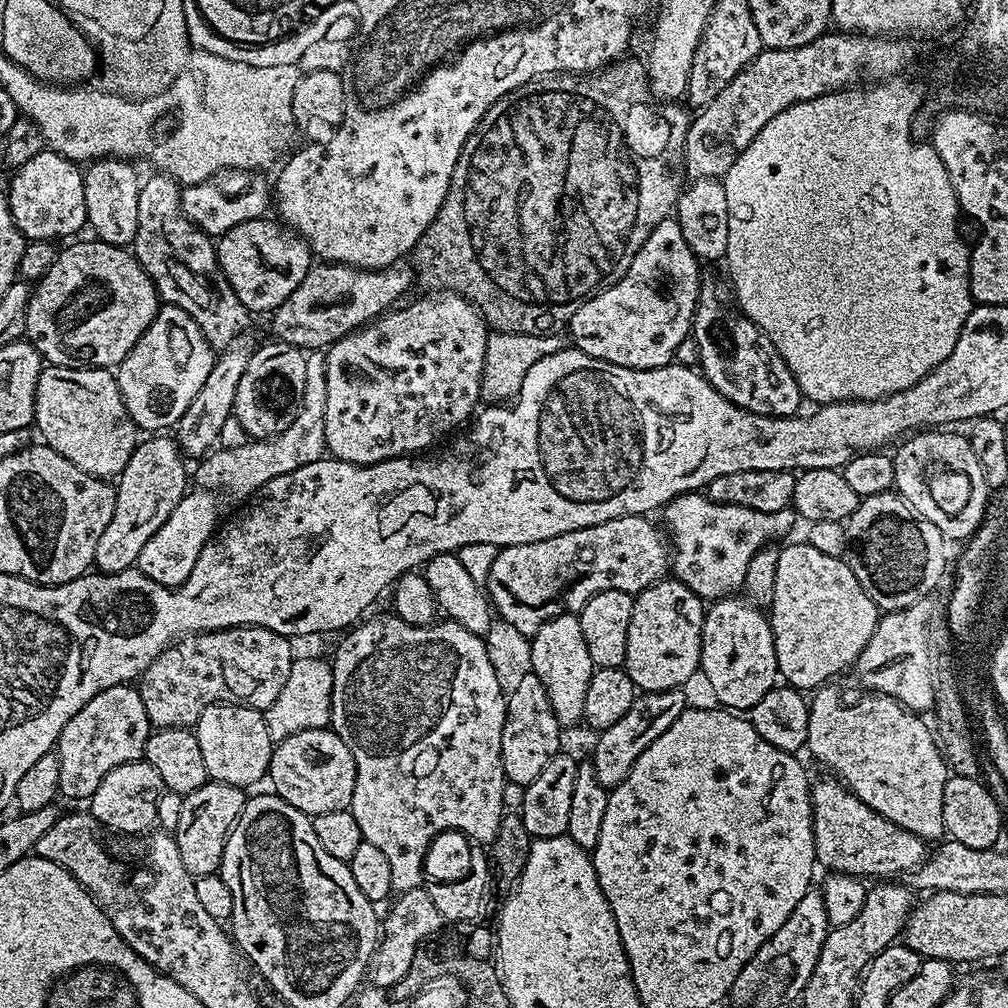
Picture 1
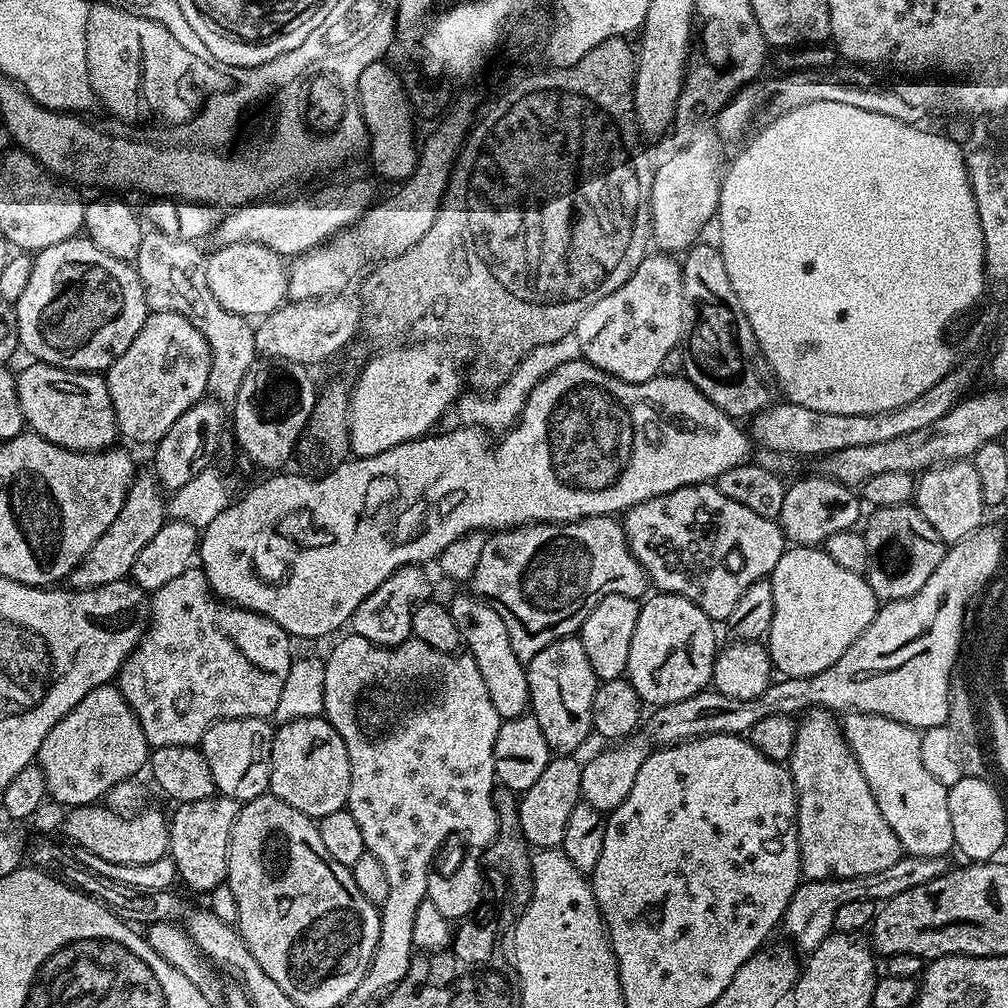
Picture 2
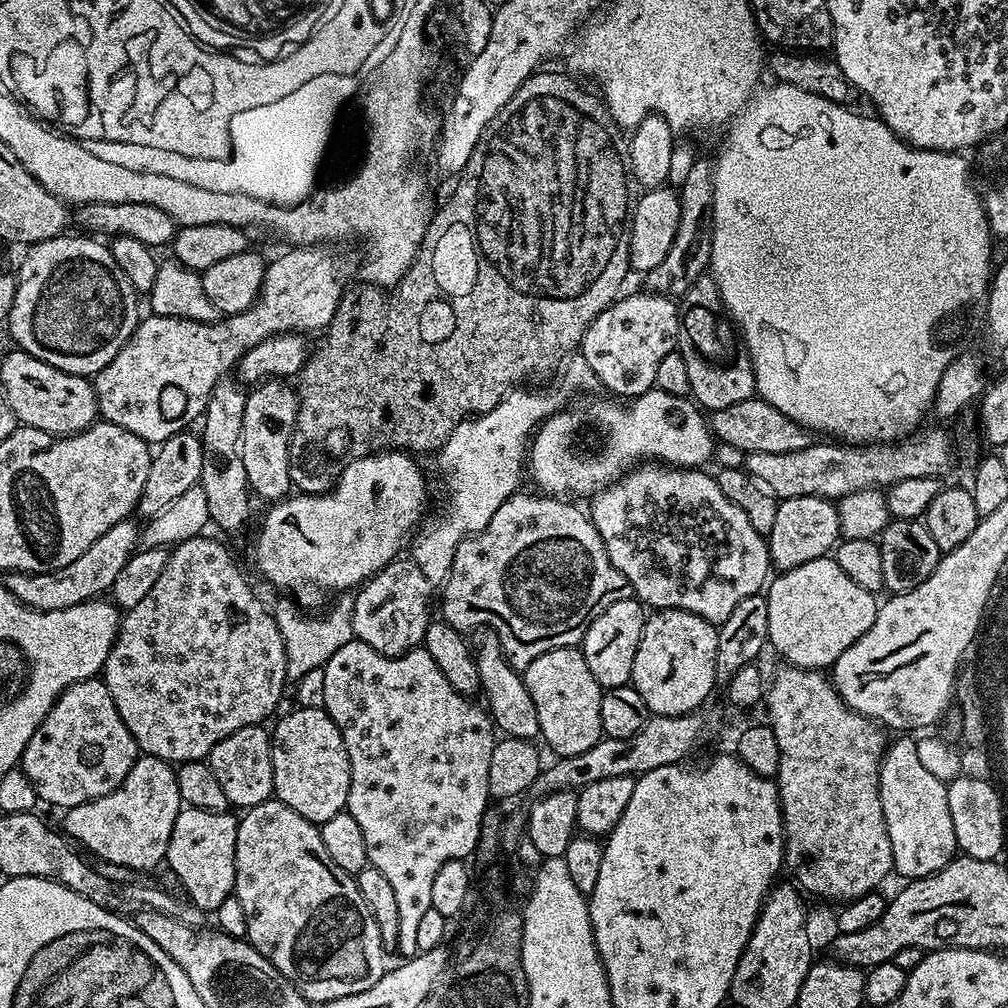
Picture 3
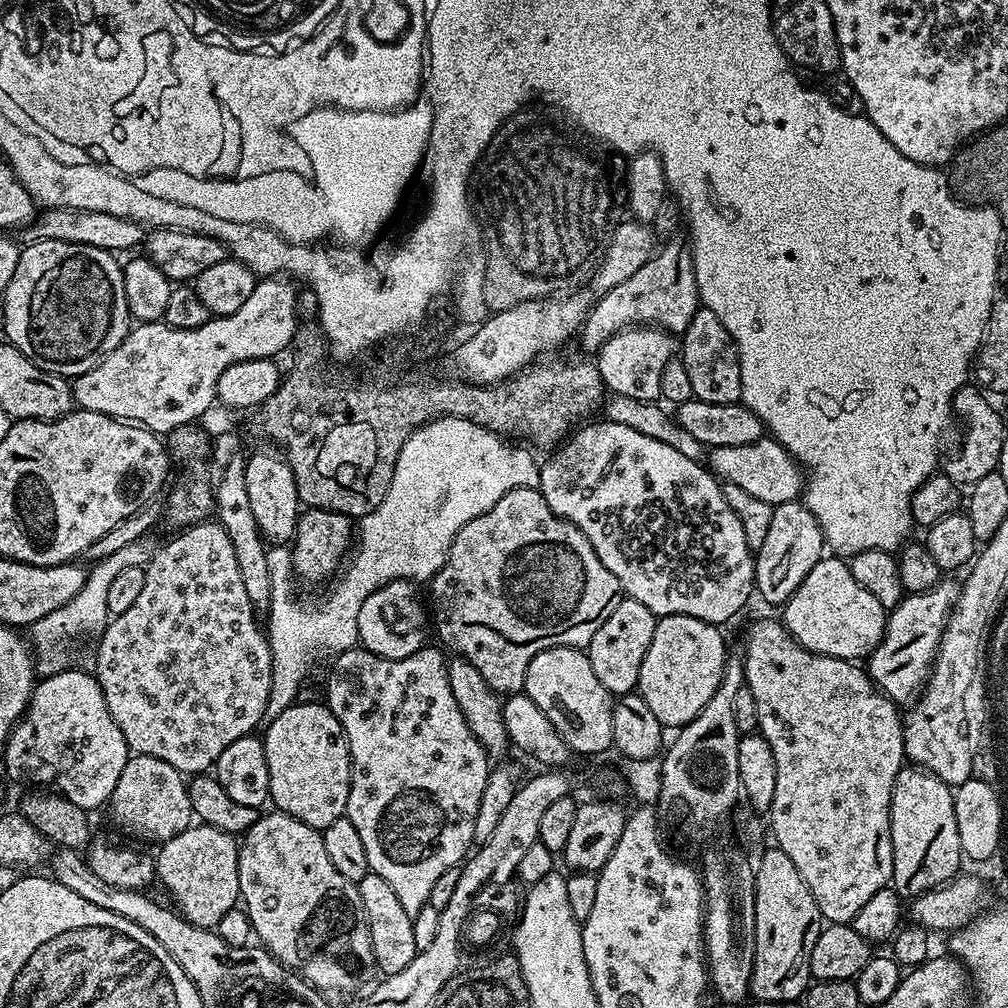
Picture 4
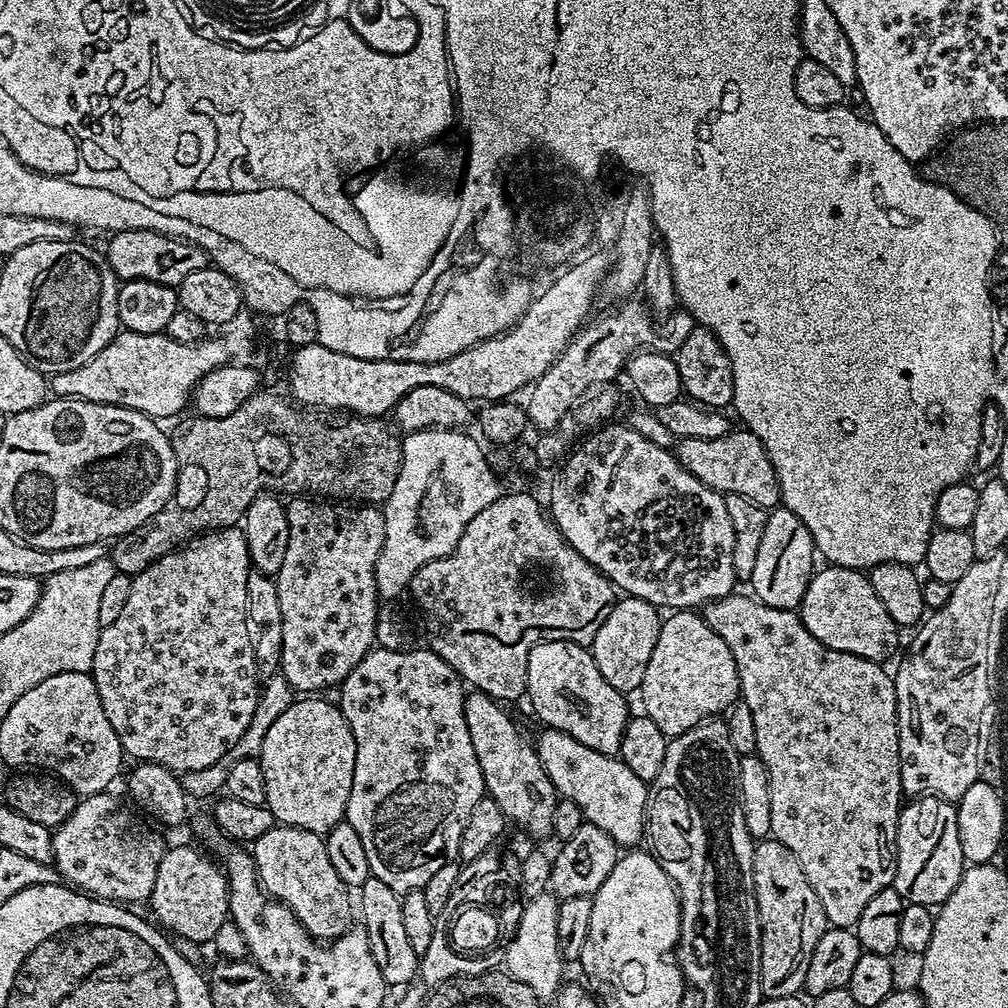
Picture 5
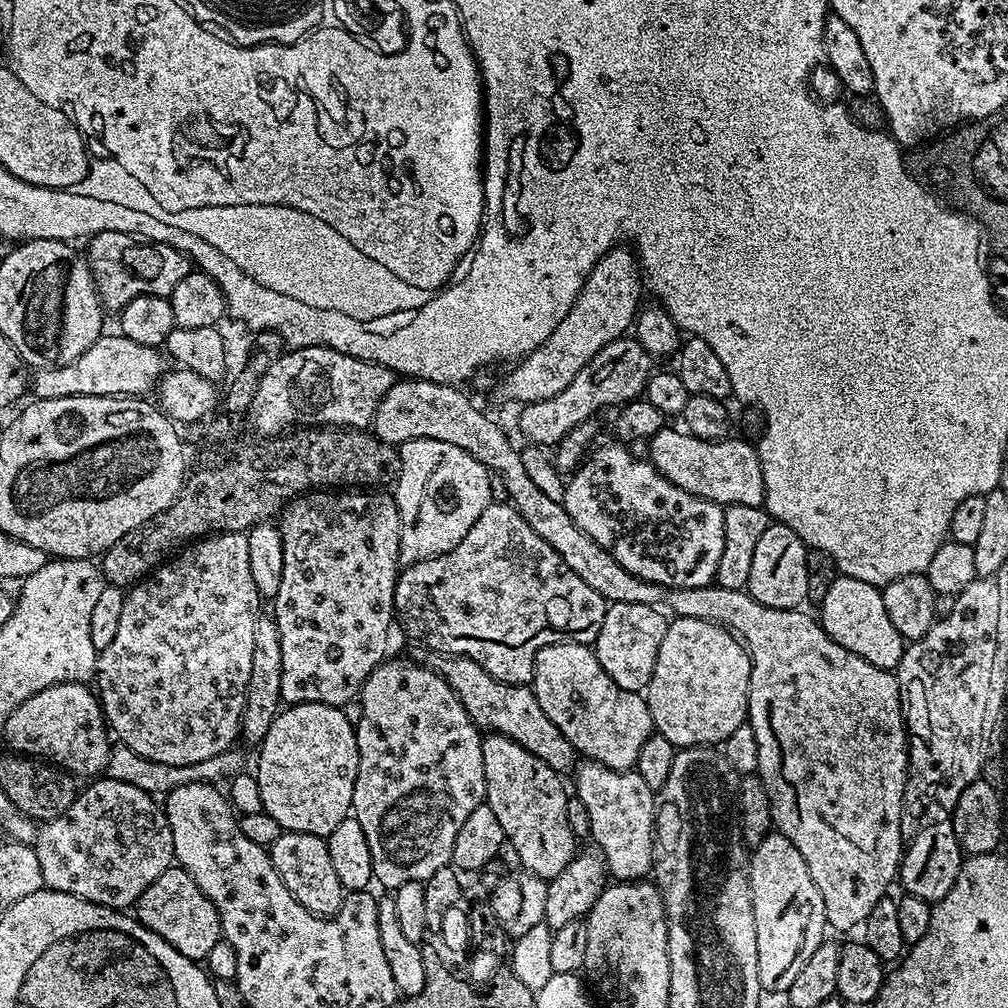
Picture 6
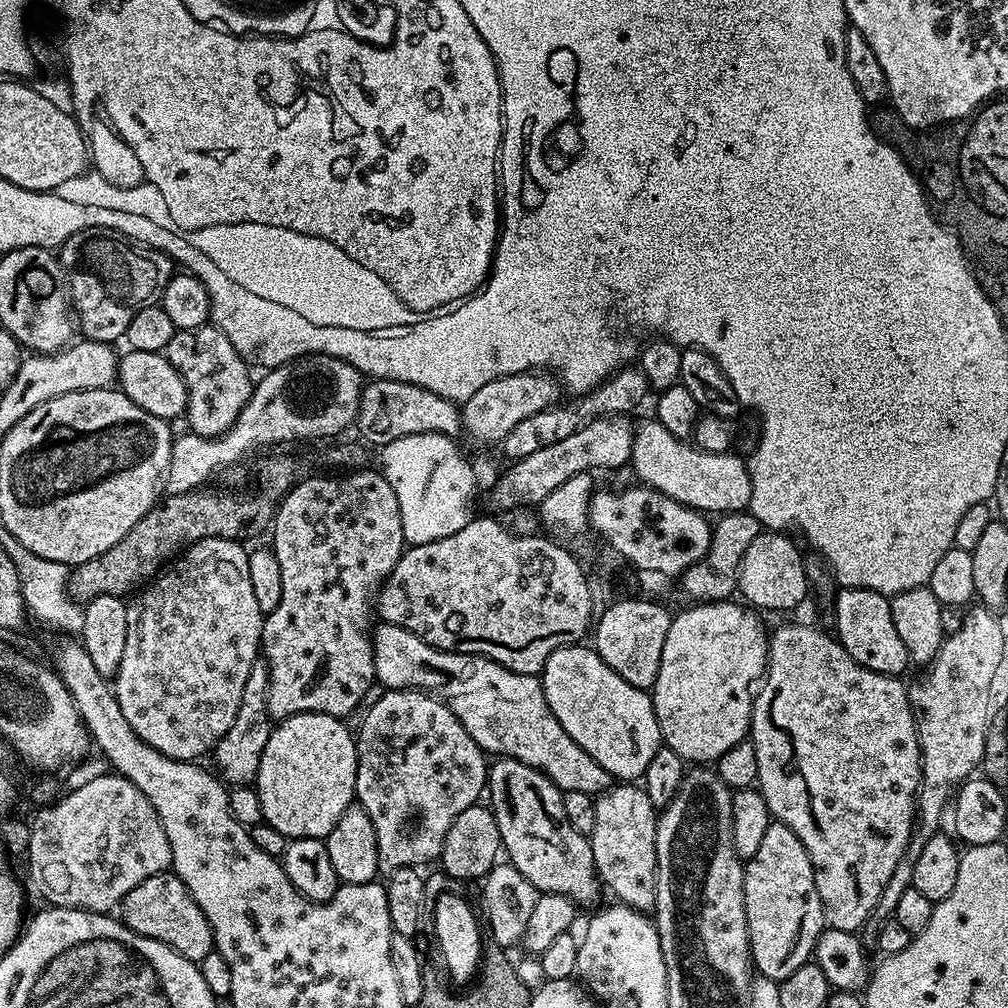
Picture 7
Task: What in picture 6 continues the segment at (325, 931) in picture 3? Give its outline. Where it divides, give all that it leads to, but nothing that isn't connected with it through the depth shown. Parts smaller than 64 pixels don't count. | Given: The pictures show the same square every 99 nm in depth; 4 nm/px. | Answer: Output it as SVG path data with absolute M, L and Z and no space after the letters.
M281 831L278 842L271 846L270 855L274 870L278 870L282 882L286 882L286 890L290 890L290 894L294 894L294 898L302 902L306 910L319 916L332 916L339 910L346 890L342 882L338 882L338 873L330 862L330 850L325 837Z

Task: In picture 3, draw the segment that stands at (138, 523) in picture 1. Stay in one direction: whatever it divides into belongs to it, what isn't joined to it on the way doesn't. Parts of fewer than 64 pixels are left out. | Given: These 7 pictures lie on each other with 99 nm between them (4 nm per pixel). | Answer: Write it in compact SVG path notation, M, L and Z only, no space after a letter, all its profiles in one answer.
M129 518L110 526L110 530L106 534L102 534L102 538L98 538L98 542L94 542L94 546L90 546L90 550L78 554L78 558L74 558L74 562L70 562L70 566L62 566L53 572L9 572L3 577L5 579L2 580L3 587L9 588L20 604L39 612L66 610L70 606L78 606L87 600L103 597L111 589L114 578L118 578L122 566L126 566L126 562L132 557L133 552L137 551L141 529L138 524L136 528L134 521L135 519Z

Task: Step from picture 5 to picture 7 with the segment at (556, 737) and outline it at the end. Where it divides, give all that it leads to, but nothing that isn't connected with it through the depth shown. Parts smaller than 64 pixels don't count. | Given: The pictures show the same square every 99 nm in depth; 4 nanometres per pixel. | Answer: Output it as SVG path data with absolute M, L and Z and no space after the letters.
M616 782L606 792L595 797L594 830L590 837L596 875L605 889L613 892L615 899L628 908L645 914L656 907L656 821L658 809L650 802L643 787L632 782Z

